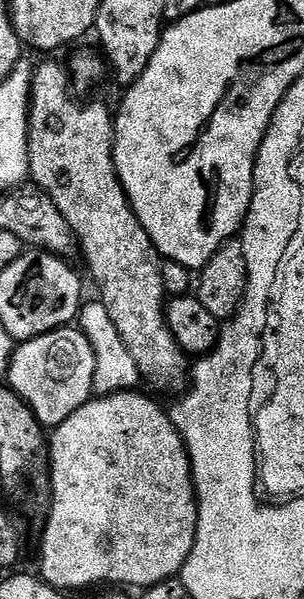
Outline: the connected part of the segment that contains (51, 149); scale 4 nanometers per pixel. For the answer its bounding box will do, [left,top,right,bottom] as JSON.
[29,59,191,390]

